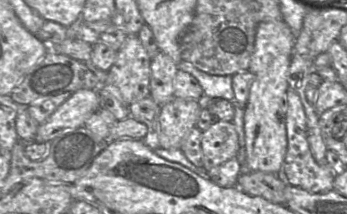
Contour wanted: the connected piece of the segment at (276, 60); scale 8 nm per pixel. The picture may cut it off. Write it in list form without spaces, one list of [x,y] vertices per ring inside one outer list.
[[[283,20],[262,22],[256,29],[248,71],[254,75],[244,109],[245,161],[247,172],[278,174],[287,152],[286,112],[288,69],[295,36]]]

